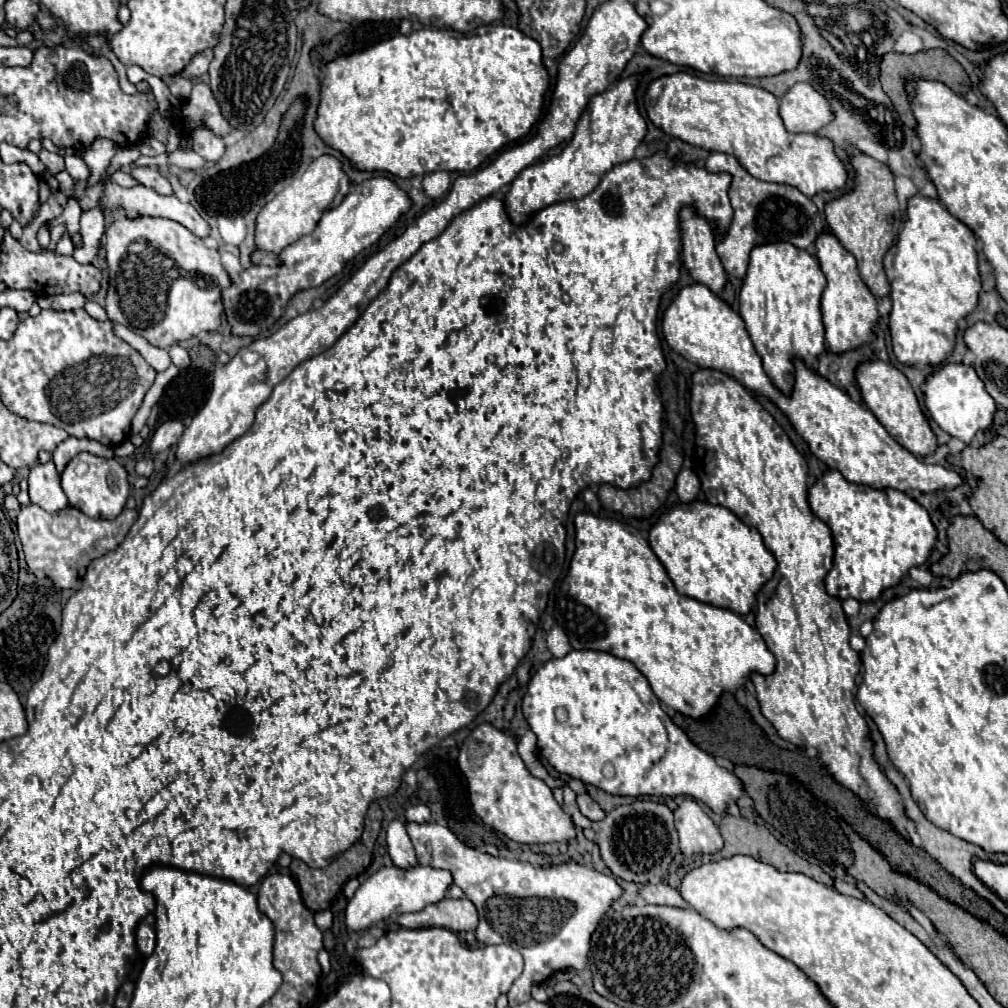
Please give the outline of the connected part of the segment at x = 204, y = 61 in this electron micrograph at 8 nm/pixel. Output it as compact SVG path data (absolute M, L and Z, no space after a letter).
M210 49L194 55L194 57L192 57L192 63L188 63L188 67L184 69L182 77L184 77L184 79L196 79L196 77L204 75L204 73L208 71L208 65L210 65L212 57L214 57L214 55L212 55Z

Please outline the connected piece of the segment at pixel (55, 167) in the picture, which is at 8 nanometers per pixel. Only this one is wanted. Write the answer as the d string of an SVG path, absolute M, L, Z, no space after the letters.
M42 149L42 151L38 153L38 157L40 157L40 161L48 167L48 173L50 173L50 175L58 173L60 169L64 169L64 161L62 161L62 157L60 157L58 153L50 153L50 151Z

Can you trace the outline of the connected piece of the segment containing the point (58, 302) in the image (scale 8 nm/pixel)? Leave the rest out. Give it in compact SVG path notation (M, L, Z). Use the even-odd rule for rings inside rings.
M70 293L70 295L54 295L54 297L40 297L38 299L42 309L54 309L54 311L76 311L82 309L86 299L80 293Z

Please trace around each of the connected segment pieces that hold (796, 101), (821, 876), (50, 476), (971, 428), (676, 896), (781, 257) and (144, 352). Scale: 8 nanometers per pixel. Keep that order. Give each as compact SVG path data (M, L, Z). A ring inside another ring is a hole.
M796 83L780 99L780 117L790 133L816 133L832 121L828 101L808 83Z
M726 813L720 821L720 833L724 837L724 847L722 847L722 857L732 857L732 855L750 855L758 861L764 861L764 863L770 863L774 865L778 871L798 871L798 873L804 873L812 879L816 879L818 883L824 883L824 885L832 885L832 879L818 867L818 865L812 865L808 863L806 859L802 859L800 855L796 855L790 847L786 847L784 843L780 843L764 825L758 825L754 821L748 821L740 815L730 815Z
M52 461L38 463L30 469L28 487L30 501L48 513L62 511L68 505L68 499L60 487L60 473L56 471Z
M944 363L938 371L926 377L924 403L926 403L930 417L948 435L964 443L970 443L978 429L988 429L994 419L994 411L996 411L996 403L986 393L984 383L976 375L976 371L970 365L962 365L962 363Z
M644 885L640 889L640 897L646 903L654 905L672 905L672 907L688 907L688 903L680 897L680 893L668 885Z
M778 241L758 245L750 253L748 271L740 289L740 315L746 323L750 339L762 357L764 369L782 393L790 393L794 385L792 359L802 359L808 367L824 353L824 325L820 313L820 297L826 279L818 261L792 243Z
M114 323L114 331L116 331L116 335L120 335L124 341L128 341L128 343L130 343L130 345L132 345L132 347L134 347L134 349L158 371L158 373L164 371L164 369L168 369L168 365L172 363L166 349L152 345L150 341L146 341L144 337L140 337L140 335L136 335L134 331L126 329L124 325Z

